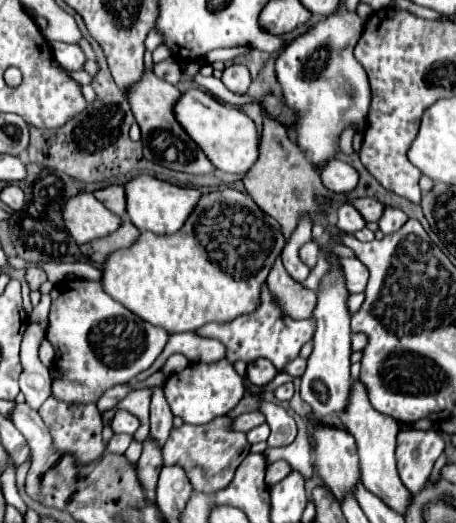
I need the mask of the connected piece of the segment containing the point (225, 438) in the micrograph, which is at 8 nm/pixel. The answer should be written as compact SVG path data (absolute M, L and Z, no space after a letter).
M226 415L222 419L214 419L206 425L182 425L180 429L172 429L166 445L162 447L164 465L180 465L184 467L194 491L214 493L226 489L234 479L234 473L248 455L248 439L244 433L230 429L232 419Z

